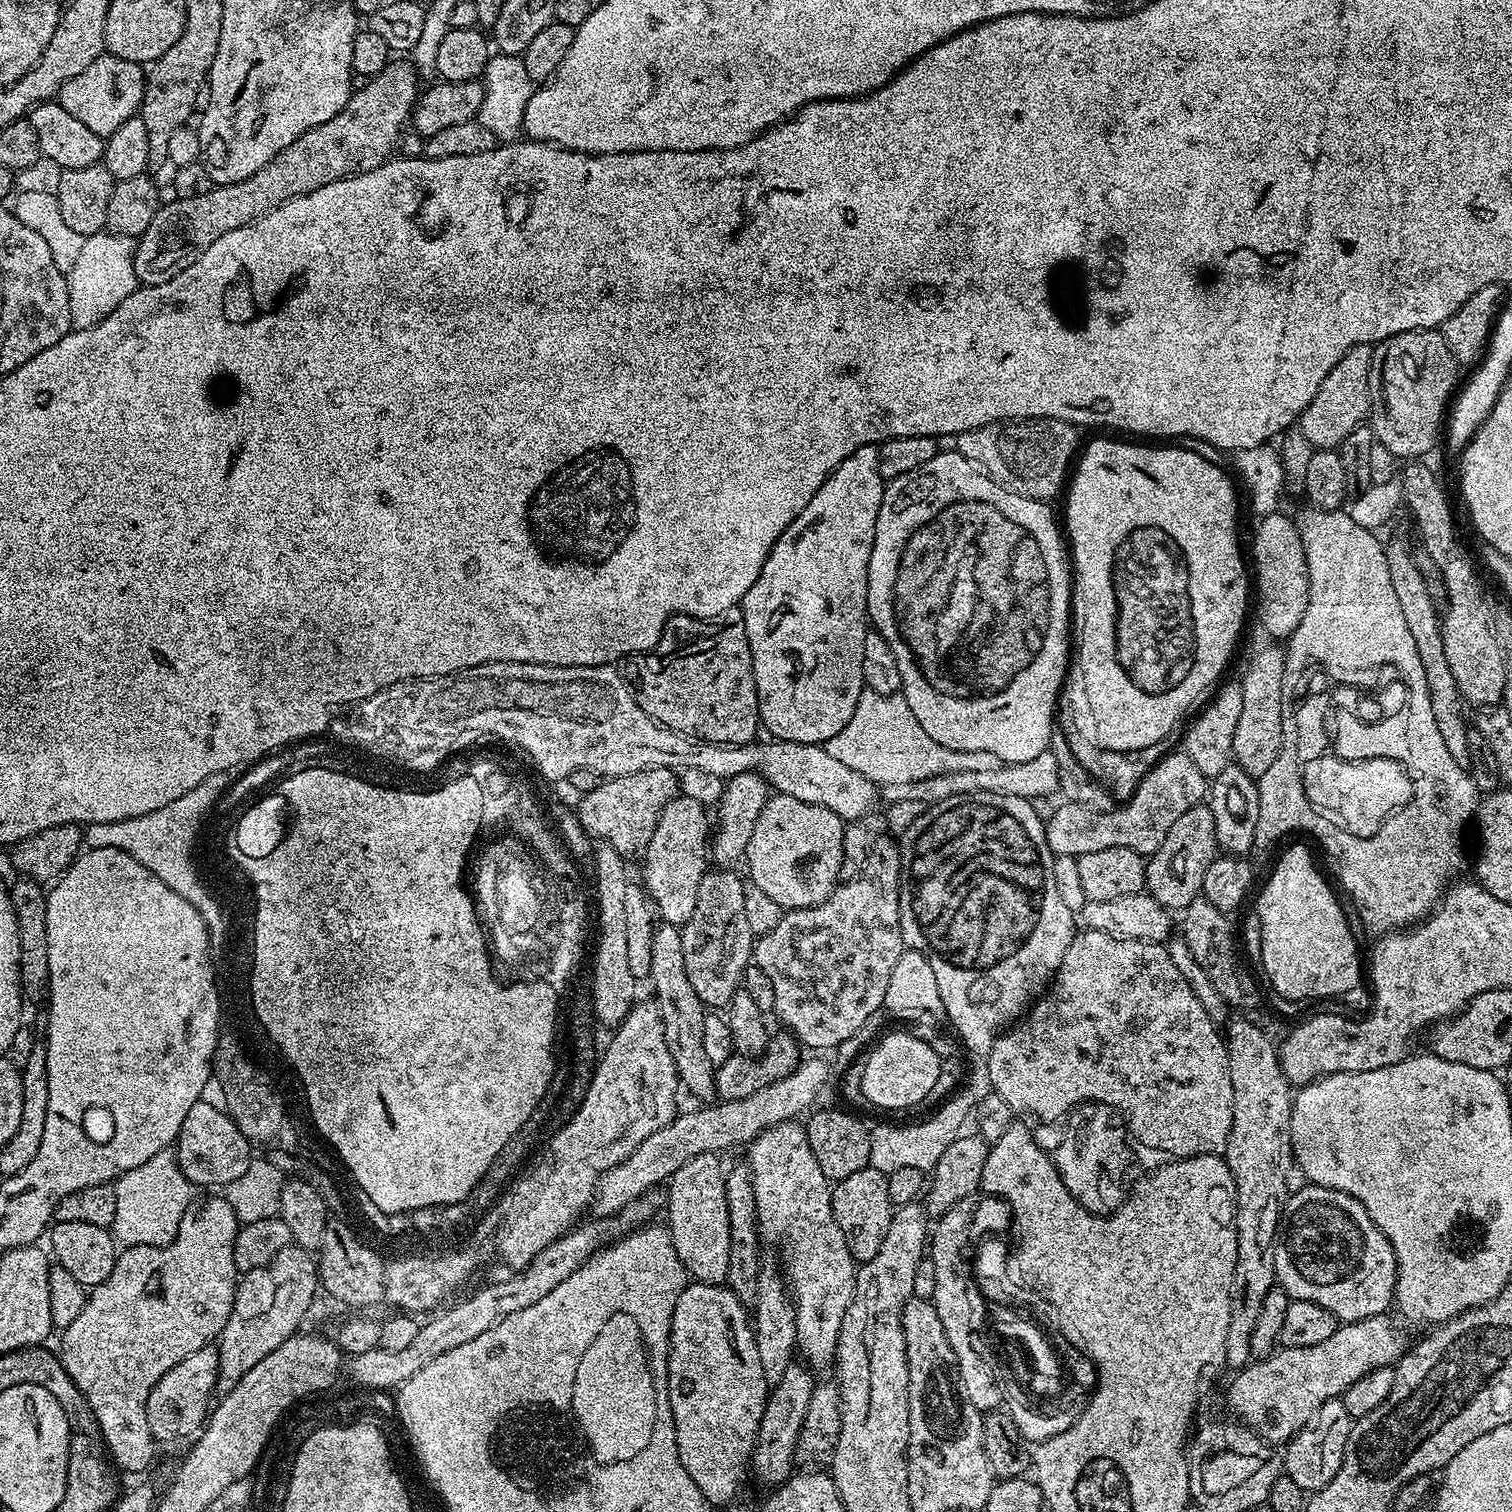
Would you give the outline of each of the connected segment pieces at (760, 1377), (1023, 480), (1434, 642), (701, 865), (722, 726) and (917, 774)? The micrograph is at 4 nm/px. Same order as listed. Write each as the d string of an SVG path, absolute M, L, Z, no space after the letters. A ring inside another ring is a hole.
M689 1283L682 1294L678 1294L672 1315L672 1333L668 1343L668 1397L674 1414L678 1458L709 1504L730 1503L739 1494L744 1479L749 1479L752 1451L769 1391L749 1309L724 1284Z
M1032 416L1029 420L995 420L992 424L978 426L974 430L957 432L954 448L1006 490L1026 498L1052 502L1059 492L1061 495L1069 479L1070 465L1078 452L1076 432L1077 425L1053 416Z
M1396 540L1386 548L1388 554L1388 573L1390 586L1394 586L1394 595L1398 598L1398 607L1406 618L1406 626L1414 638L1414 646L1418 650L1418 658L1422 661L1422 670L1426 670L1426 686L1430 690L1430 710L1434 710L1434 722L1438 726L1438 734L1442 734L1442 742L1454 762L1467 765L1470 758L1469 721L1464 721L1466 701L1458 690L1458 682L1454 682L1454 673L1450 670L1450 662L1446 662L1446 646L1442 642L1441 613L1438 606L1426 591L1426 578L1422 578L1422 570L1418 570L1413 549L1408 549L1404 540Z
M677 794L660 812L658 826L642 857L642 887L663 923L681 926L688 923L697 905L698 884L710 864L710 816L705 805Z
M738 606L705 620L679 614L671 616L664 625L660 641L653 648L624 657L622 675L635 692L638 706L646 710L651 720L665 728L715 744L750 744L757 739L756 731L761 731L750 642L746 638L744 615Z
M865 688L858 698L858 706L854 706L850 722L846 722L846 726L842 726L834 738L824 743L823 748L837 762L850 766L850 770L857 771L877 786L922 782L922 778L962 770L998 770L1002 767L998 754L952 750L934 742L934 738L930 738L930 734L918 726L918 718L914 718L914 710L910 710L903 695L887 696L869 688Z

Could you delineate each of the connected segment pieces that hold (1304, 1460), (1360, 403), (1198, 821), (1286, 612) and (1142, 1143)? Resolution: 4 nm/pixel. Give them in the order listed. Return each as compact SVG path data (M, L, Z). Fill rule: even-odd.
M1343 1399L1327 1400L1312 1417L1312 1423L1288 1441L1282 1452L1282 1468L1287 1476L1294 1478L1306 1494L1319 1492L1338 1474L1342 1458L1346 1454L1346 1442L1354 1423L1353 1416L1346 1410Z
M1356 344L1352 347L1340 359L1338 366L1326 374L1318 394L1314 394L1310 406L1306 406L1301 414L1298 429L1312 443L1313 449L1339 449L1343 439L1369 419L1372 395L1368 379L1372 376L1372 350L1373 345L1370 344Z
M1207 803L1190 806L1174 826L1170 826L1162 846L1147 857L1144 865L1144 883L1149 896L1155 898L1163 908L1183 910L1204 891L1202 878L1210 870L1210 862L1218 855L1214 834L1214 814L1210 814Z
M1277 510L1271 512L1268 516L1259 517L1258 523L1260 524L1256 528L1256 533L1252 536L1252 556L1250 552L1250 560L1256 563L1256 572L1254 568L1254 616L1260 619L1260 628L1268 636L1273 636L1273 641L1284 642L1288 637L1294 634L1294 630L1298 630L1298 625L1302 623L1302 618L1306 615L1306 602L1308 601L1308 595L1310 594L1310 578L1308 577L1308 567L1306 566L1306 550L1302 550L1302 538L1298 534L1296 529L1295 519L1291 515L1283 516L1283 511Z
M1122 1108L1120 1118L1112 1118L1100 1134L1098 1126L1094 1126L1096 1122L1092 1122L1090 1118L1084 1120L1076 1114L1068 1122L1068 1133L1061 1138L1060 1145L1057 1146L1056 1152L1054 1151L1056 1169L1060 1171L1060 1177L1068 1193L1086 1211L1094 1212L1098 1216L1107 1216L1124 1203L1124 1175L1135 1160L1141 1160L1148 1170L1155 1170L1173 1159L1169 1148L1156 1147L1155 1144L1148 1144L1146 1140L1141 1139L1125 1108Z

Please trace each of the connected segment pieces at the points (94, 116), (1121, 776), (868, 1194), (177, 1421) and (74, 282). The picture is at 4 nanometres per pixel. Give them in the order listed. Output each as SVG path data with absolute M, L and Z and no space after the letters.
M111 54L99 56L82 74L70 78L66 86L62 86L58 102L62 110L67 110L78 122L84 123L94 134L108 137L122 126L131 116L137 115L144 97L145 69L141 65L130 62L126 58L118 58Z
M1079 678L1069 679L1058 700L1059 723L1061 720L1062 723L1068 724L1061 724L1063 725L1062 731L1066 734L1066 742L1070 742L1070 750L1074 750L1074 758L1078 758L1078 762L1082 762L1082 766L1086 766L1088 773L1112 795L1113 801L1127 802L1136 793L1138 786L1142 786L1146 774L1150 774L1150 770L1154 770L1154 766L1164 759L1169 752L1173 751L1173 737L1162 738L1158 742L1154 742L1154 746L1146 746L1142 750L1123 752L1122 750L1102 748L1096 743L1095 739L1083 740L1080 737L1079 730L1072 725L1076 720L1076 716L1087 717L1089 713L1090 698L1086 698L1084 681Z
M869 1166L858 1170L858 1174L850 1174L850 1178L835 1181L832 1188L834 1222L838 1222L838 1230L842 1230L846 1246L850 1246L850 1254L858 1262L874 1258L882 1247L882 1238L886 1238L886 1230L890 1230L894 1205L890 1202L887 1182L885 1173Z
M209 1346L202 1350L194 1350L194 1354L182 1358L182 1362L178 1362L173 1368L166 1370L166 1374L162 1374L154 1390L150 1390L150 1398L146 1402L146 1418L157 1441L172 1440L175 1436L191 1437L203 1429L214 1404L218 1362L217 1349Z
M107 230L85 236L78 262L74 262L74 266L66 273L73 329L89 328L102 322L110 310L115 310L125 298L130 298L130 294L136 292L138 281L132 261L134 253L136 240L133 237L116 236Z

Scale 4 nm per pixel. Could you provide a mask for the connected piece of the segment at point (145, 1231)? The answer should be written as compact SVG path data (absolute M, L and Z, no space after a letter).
M168 1150L154 1154L150 1162L142 1162L142 1166L134 1166L134 1170L119 1176L114 1187L116 1209L110 1231L121 1245L129 1248L172 1243L178 1234L178 1222L182 1222L182 1214L186 1214L194 1199L194 1186L182 1174L175 1155Z

